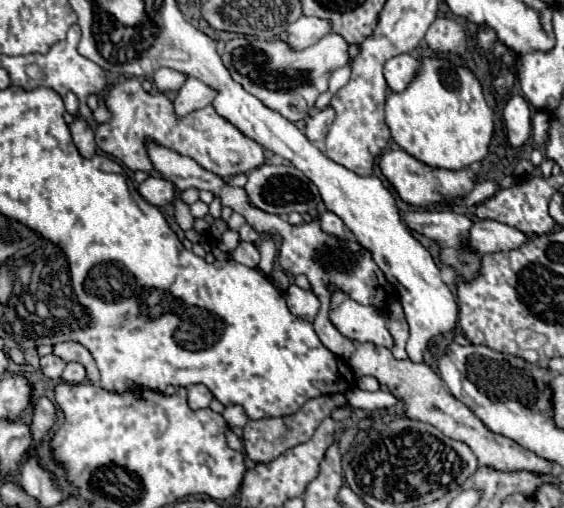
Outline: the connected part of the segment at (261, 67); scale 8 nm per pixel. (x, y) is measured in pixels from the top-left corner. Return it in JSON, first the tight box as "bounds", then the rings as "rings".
{"bounds":[221,34,347,122],"rings":[[[339,34],[323,36],[317,44],[299,52],[293,52],[281,40],[267,42],[251,36],[237,36],[225,44],[221,60],[233,80],[237,80],[237,84],[241,84],[249,94],[259,98],[267,108],[273,108],[273,112],[285,116],[289,122],[299,122],[307,118],[307,108],[313,108],[317,96],[327,92],[333,70],[347,64],[347,50],[347,42]]]}

